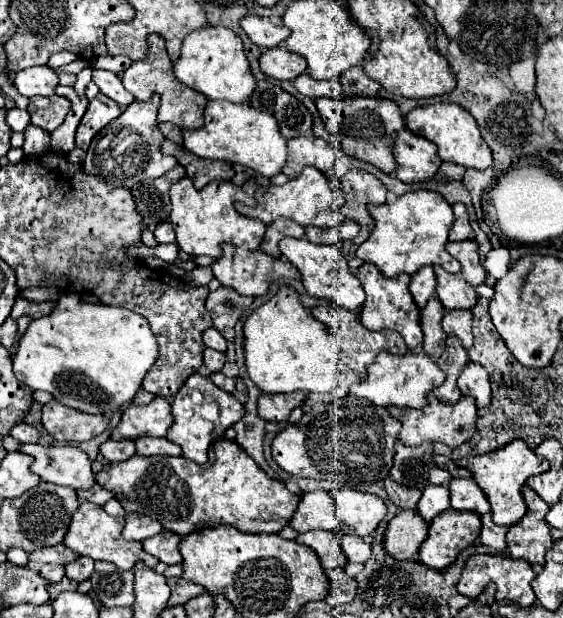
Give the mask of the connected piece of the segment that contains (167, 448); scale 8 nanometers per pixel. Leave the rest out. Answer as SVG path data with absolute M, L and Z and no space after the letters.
M196 372L182 384L178 394L174 396L172 414L174 414L174 424L168 432L168 438L172 442L168 438L152 438L152 436L138 438L136 440L136 454L142 454L142 456L158 456L158 454L184 456L196 464L204 464L208 460L210 444L224 438L224 432L244 416L244 406L238 402L238 398L234 394L220 390L218 386L214 386L214 382L208 376Z

